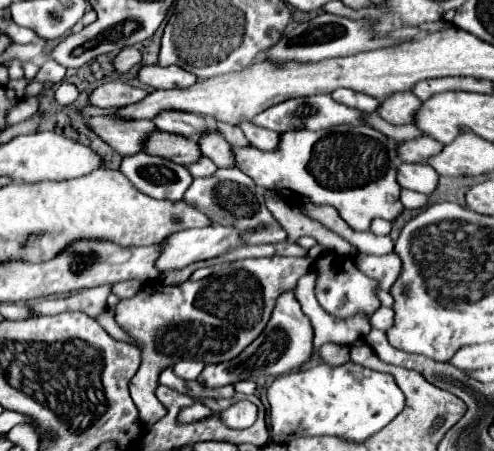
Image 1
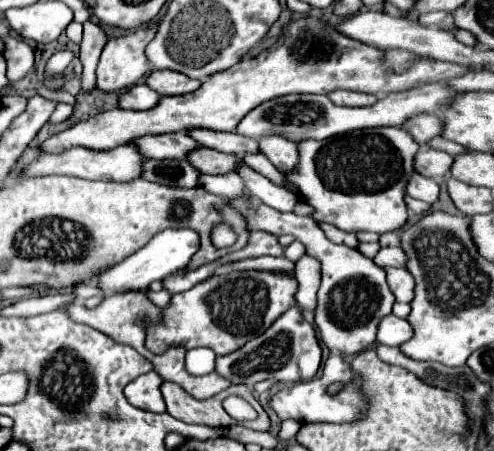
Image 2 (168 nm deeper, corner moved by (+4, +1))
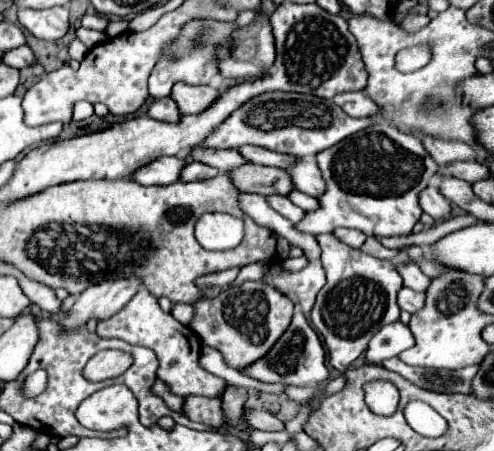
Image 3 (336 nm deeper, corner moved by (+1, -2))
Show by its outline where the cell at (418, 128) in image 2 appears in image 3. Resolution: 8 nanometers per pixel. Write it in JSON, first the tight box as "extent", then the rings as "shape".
{"extent":[421,138,477,166],"shape":[[[421,138],[425,148],[429,150],[431,156],[435,156],[435,162],[439,166],[449,166],[453,162],[463,162],[463,160],[477,160],[477,152],[471,146],[465,146],[463,142],[443,142],[439,138]]]}

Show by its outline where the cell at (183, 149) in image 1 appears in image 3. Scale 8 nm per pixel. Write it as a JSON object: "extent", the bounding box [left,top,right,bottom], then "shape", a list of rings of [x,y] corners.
{"extent":[231,164,295,196],"shape":[[[247,164],[241,166],[239,170],[233,170],[231,178],[235,178],[235,186],[239,186],[243,192],[261,194],[261,196],[271,196],[271,194],[289,196],[295,190],[291,176],[281,168]]]}

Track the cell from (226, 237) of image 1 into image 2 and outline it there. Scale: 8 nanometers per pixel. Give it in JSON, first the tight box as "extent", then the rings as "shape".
{"extent":[98,229,200,297],"shape":[[[166,229],[150,239],[148,245],[144,245],[140,251],[134,255],[126,257],[112,269],[108,269],[98,285],[104,291],[104,297],[116,295],[116,293],[126,293],[126,291],[136,291],[136,289],[146,289],[152,281],[162,281],[168,275],[186,269],[194,257],[194,253],[200,249],[200,235],[194,229]]]}

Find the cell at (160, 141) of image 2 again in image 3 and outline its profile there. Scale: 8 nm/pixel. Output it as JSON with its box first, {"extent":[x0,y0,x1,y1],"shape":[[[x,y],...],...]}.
{"extent":[185,150,247,172],"shape":[[[195,150],[191,158],[185,158],[187,162],[207,162],[209,166],[215,166],[219,172],[235,170],[243,164],[247,164],[247,158],[241,156],[239,150]]]}

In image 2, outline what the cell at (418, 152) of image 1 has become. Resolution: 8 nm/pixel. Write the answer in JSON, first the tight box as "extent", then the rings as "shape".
{"extent":[414,149,452,179],"shape":[[[420,149],[414,157],[414,169],[420,175],[432,177],[432,179],[442,179],[448,175],[448,167],[452,165],[452,159],[448,153],[444,151],[436,151],[436,149]]]}

